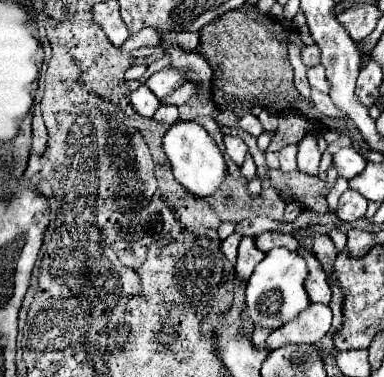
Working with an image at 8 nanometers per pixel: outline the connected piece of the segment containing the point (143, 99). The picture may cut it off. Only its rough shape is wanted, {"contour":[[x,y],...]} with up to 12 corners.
{"contour":[[145,85],[131,93],[131,107],[149,119],[159,99]]}

